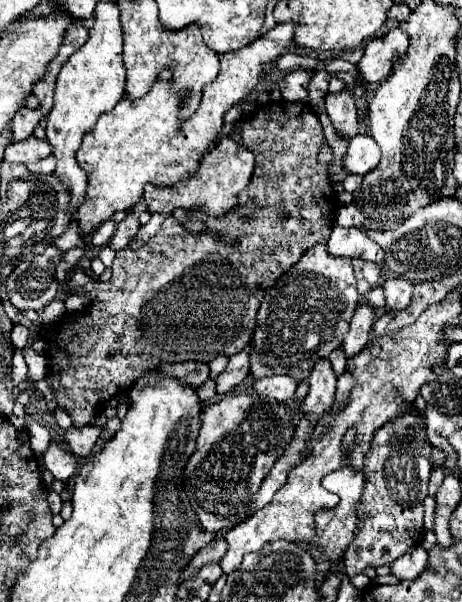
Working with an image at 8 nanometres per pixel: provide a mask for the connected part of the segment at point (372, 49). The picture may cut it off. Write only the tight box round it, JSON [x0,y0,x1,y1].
[356,28,408,82]

